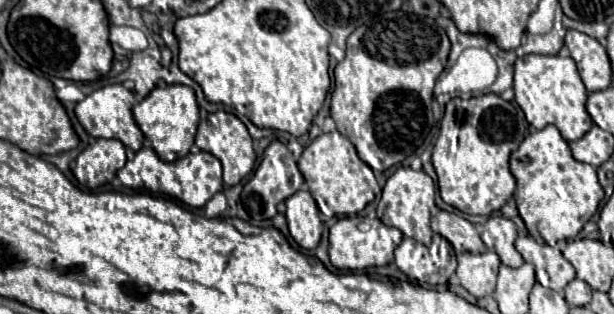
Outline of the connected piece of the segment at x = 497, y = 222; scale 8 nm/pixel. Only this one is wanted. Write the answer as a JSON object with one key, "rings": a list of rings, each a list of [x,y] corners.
{"rings":[[[490,216],[490,220],[483,228],[481,238],[489,249],[494,249],[500,256],[502,264],[506,264],[510,268],[520,268],[524,264],[524,258],[514,248],[517,230],[512,220],[502,218],[502,216]]]}

